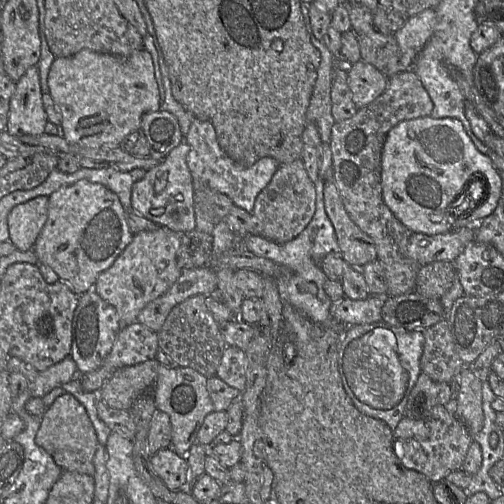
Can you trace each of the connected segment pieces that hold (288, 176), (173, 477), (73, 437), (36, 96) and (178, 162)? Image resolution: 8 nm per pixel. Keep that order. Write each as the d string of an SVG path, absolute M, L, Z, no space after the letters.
M298 159L279 164L269 184L256 197L252 214L261 224L260 236L276 243L285 243L304 231L315 211L316 185L309 177L303 162Z
M165 448L150 455L152 471L171 490L187 490L190 485L189 465L173 449Z
M62 394L46 408L35 436L35 443L50 454L63 471L94 476L94 456L100 443L85 407L73 395Z
M32 66L16 82L10 99L6 132L13 136L42 135L47 122L39 70Z
M183 141L157 166L147 170L145 176L133 184L131 192L131 207L135 213L160 228L179 234L193 231L196 227L193 181L186 162L189 151L189 145Z

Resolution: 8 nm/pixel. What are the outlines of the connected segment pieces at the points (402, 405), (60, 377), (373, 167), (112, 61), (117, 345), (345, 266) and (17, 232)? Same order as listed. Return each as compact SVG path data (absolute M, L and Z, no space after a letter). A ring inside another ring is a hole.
M385 322L350 325L341 334L338 369L344 388L365 415L380 419L393 430L405 416L406 403L420 373L424 335Z
M69 355L49 368L37 371L37 375L31 379L30 393L36 398L42 398L54 388L80 376L74 359Z
M408 70L388 77L384 92L370 104L359 108L351 118L335 122L331 129L329 147L332 153L333 179L339 191L345 210L351 220L373 240L377 260L382 264L387 279L385 296L399 296L414 292L416 278L422 265L403 256L403 249L412 233L396 218L386 205L382 195L381 157L388 132L398 123L416 118L429 117L433 110L433 102L413 70Z
M83 49L69 57L57 57L48 74L50 95L62 114L60 128L70 144L86 148L118 146L132 132L140 132L141 118L147 112L160 110L160 93L155 78L153 59L147 50L138 50L127 57Z
M136 321L121 327L102 365L119 369L153 360L159 351L157 333Z
M328 254L319 266L329 279L341 283L346 297L363 300L370 296L362 269L352 267L340 254Z
M38 196L16 205L8 214L9 242L17 250L33 248L48 215L48 197Z

